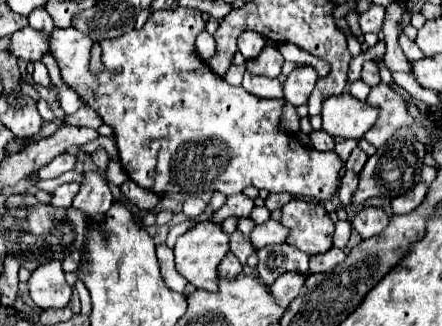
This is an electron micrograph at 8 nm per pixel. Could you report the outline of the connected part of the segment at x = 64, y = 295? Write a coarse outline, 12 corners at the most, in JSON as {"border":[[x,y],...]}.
{"border":[[59,260],[37,268],[29,294],[39,308],[65,308],[71,286]]}

